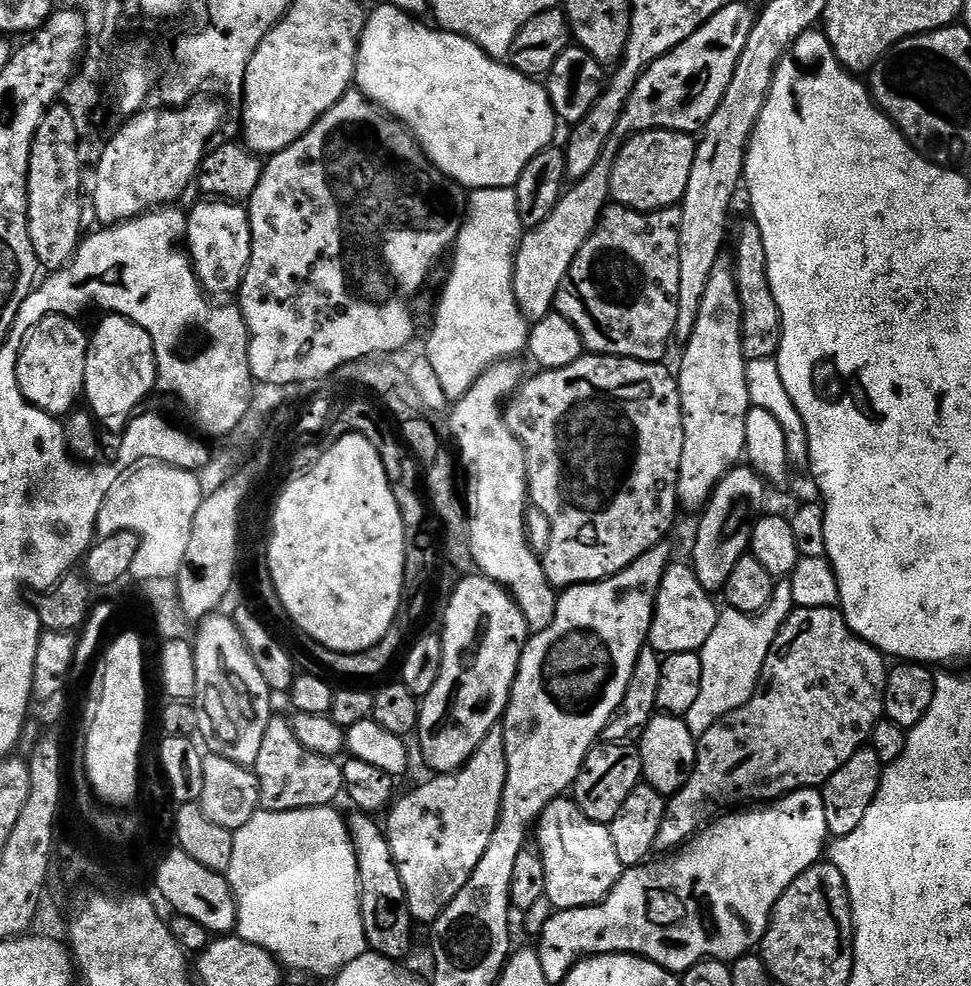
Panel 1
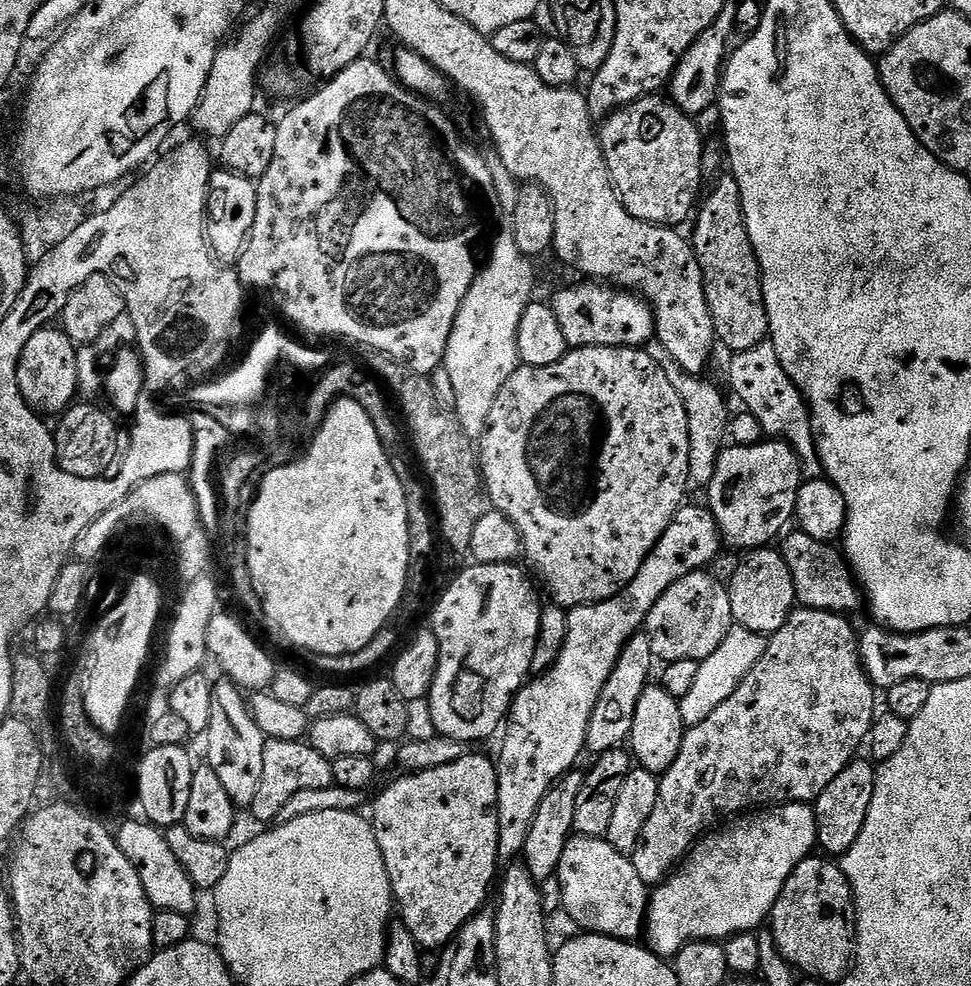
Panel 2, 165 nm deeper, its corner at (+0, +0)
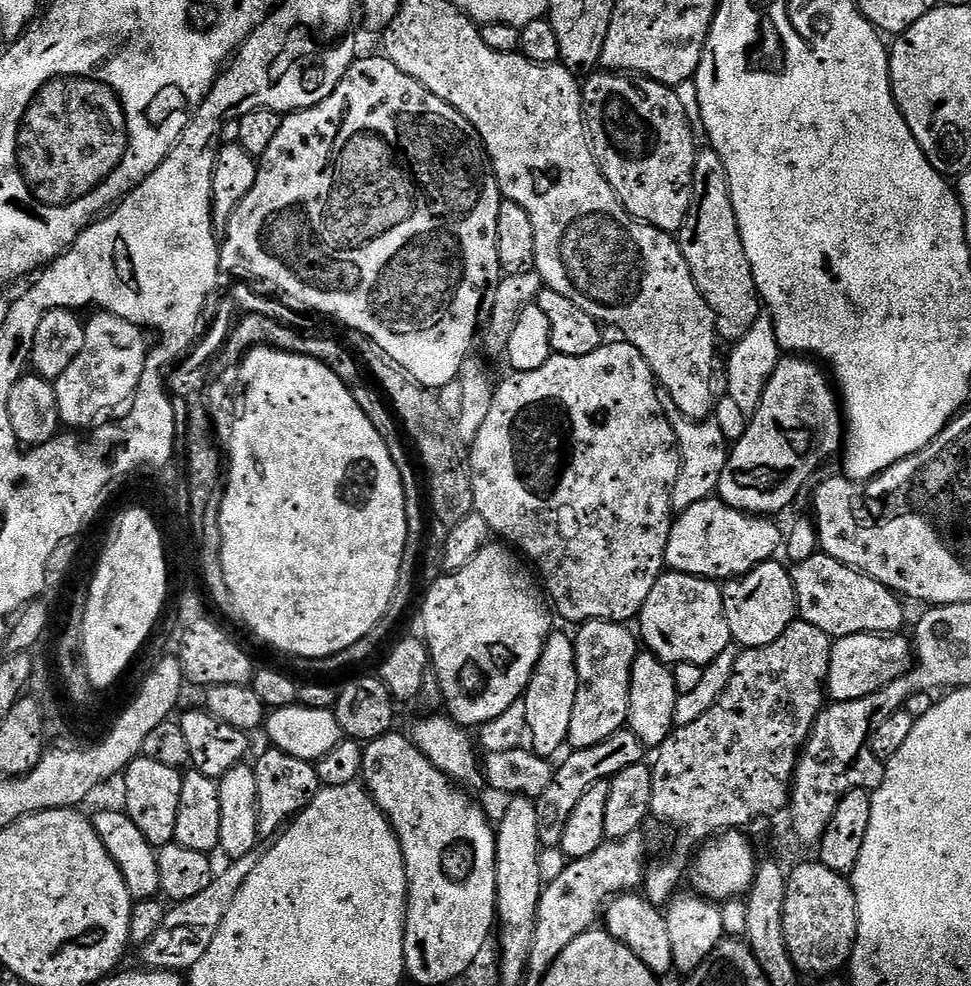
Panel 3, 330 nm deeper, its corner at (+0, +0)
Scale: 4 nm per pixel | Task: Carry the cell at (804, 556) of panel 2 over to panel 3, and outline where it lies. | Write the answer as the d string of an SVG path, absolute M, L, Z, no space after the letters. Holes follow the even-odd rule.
M818 550L810 558L792 564L790 571L799 619L810 626L818 626L818 630L827 636L837 638L863 632L883 636L899 633L903 629L900 628L904 624L901 597L865 572L838 562L838 558L830 558Z

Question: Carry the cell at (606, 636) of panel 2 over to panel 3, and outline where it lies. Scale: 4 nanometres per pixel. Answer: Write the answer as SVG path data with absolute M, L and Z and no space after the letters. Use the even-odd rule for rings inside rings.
M719 498L703 500L673 519L664 563L687 576L700 576L713 582L741 576L781 551L782 528L780 532L772 520L775 519L764 514L739 512Z

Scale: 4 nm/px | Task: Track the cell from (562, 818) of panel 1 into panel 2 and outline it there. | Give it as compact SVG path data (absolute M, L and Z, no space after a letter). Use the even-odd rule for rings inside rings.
M573 835L566 842L566 850L562 850L562 862L558 879L562 886L564 899L563 911L576 924L581 924L583 931L597 936L609 936L615 940L636 942L641 939L648 918L648 901L650 899L649 885L638 878L638 870L634 870L631 855L614 850L607 839L599 836Z

